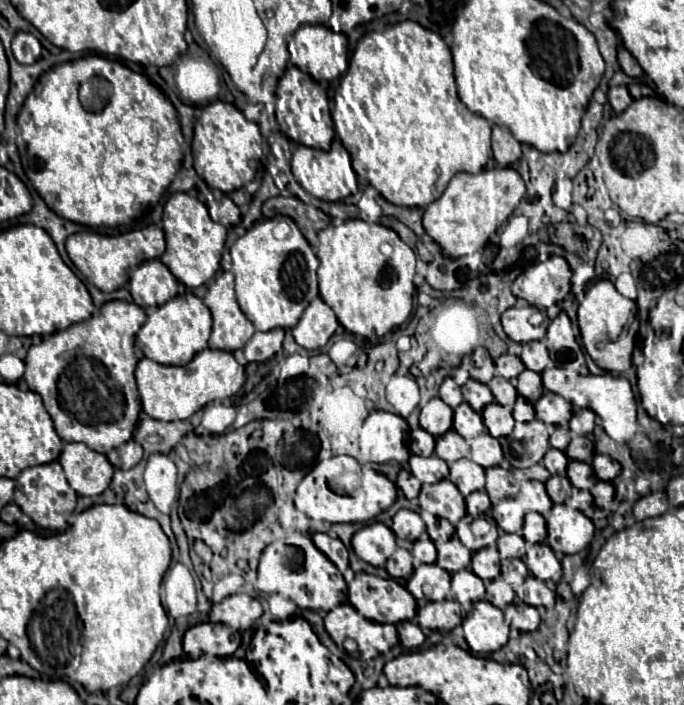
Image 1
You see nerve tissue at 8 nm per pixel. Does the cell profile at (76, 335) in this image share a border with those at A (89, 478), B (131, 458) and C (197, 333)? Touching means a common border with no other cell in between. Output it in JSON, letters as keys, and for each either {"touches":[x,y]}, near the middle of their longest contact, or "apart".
{"A":{"touches":[86,446]},"B":{"touches":[119,446]},"C":{"touches":[139,328]}}

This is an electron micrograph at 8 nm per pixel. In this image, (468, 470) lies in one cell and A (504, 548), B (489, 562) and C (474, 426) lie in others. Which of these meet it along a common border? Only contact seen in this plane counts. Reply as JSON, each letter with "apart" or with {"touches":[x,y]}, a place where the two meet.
{"A":"apart","B":"apart","C":"apart"}

